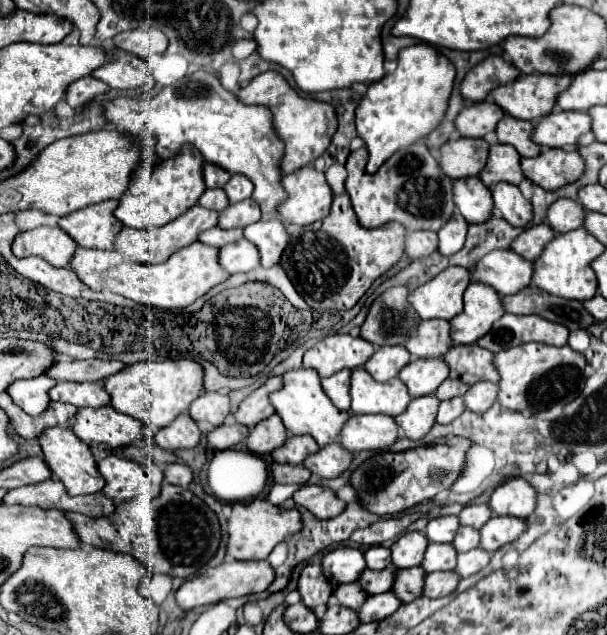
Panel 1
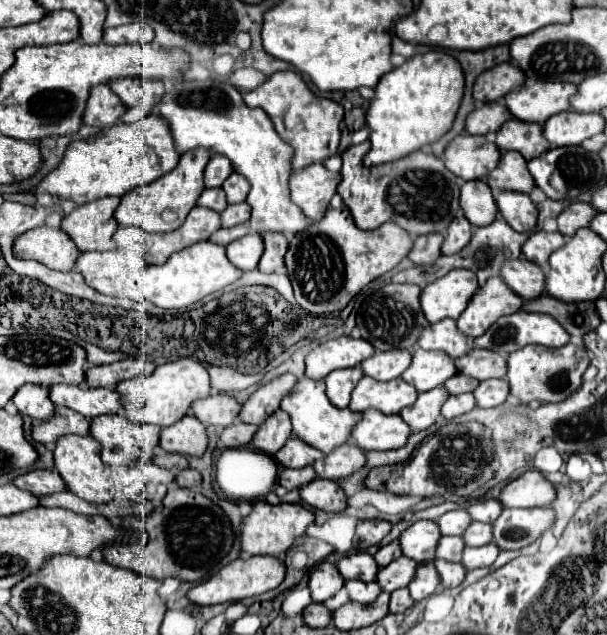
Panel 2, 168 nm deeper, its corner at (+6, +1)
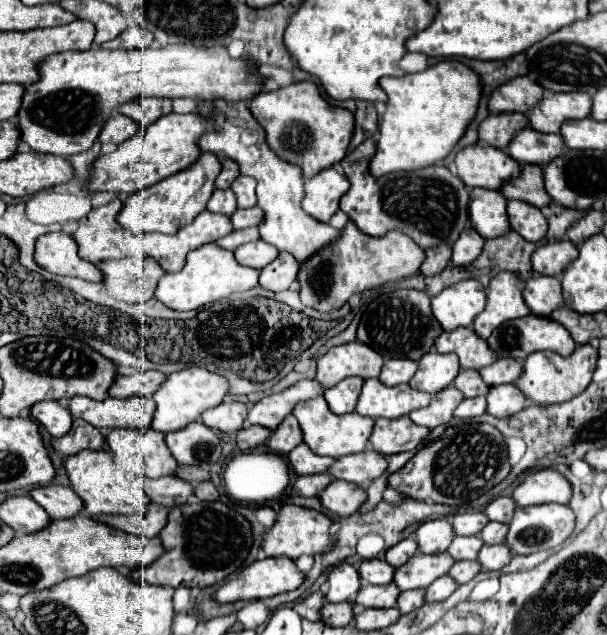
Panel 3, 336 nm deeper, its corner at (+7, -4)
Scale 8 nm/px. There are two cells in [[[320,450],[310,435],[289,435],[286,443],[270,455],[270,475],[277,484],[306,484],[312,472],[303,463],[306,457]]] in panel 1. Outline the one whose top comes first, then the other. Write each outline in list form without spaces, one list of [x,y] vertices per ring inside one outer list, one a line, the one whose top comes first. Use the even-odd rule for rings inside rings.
[[[289,435],[286,443],[271,452],[270,460],[277,464],[303,465],[306,457],[320,450],[310,435]]]
[[[270,462],[270,475],[277,484],[306,484],[312,472],[304,465],[277,464]]]

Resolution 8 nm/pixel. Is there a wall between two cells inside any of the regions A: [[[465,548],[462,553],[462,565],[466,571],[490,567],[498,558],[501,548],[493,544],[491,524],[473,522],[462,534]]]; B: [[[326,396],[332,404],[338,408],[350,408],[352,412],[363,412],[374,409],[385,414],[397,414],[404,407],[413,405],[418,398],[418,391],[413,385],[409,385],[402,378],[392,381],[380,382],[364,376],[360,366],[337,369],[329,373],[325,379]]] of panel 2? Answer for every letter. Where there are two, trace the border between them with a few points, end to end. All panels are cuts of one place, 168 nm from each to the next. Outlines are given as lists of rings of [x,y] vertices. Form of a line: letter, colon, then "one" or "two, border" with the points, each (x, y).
A: two, border (492, 542), (478, 546), (465, 546)
B: two, border (363, 376), (351, 390), (348, 406)

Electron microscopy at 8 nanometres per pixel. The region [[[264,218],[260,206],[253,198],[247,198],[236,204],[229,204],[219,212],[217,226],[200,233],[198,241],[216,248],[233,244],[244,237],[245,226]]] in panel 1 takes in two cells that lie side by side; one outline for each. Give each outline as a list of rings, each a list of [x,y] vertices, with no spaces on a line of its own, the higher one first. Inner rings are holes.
[[[247,198],[236,204],[229,204],[219,212],[218,227],[222,229],[243,228],[264,218],[260,206],[253,198]]]
[[[214,226],[200,233],[198,241],[216,248],[233,244],[244,237],[243,228],[222,229]]]

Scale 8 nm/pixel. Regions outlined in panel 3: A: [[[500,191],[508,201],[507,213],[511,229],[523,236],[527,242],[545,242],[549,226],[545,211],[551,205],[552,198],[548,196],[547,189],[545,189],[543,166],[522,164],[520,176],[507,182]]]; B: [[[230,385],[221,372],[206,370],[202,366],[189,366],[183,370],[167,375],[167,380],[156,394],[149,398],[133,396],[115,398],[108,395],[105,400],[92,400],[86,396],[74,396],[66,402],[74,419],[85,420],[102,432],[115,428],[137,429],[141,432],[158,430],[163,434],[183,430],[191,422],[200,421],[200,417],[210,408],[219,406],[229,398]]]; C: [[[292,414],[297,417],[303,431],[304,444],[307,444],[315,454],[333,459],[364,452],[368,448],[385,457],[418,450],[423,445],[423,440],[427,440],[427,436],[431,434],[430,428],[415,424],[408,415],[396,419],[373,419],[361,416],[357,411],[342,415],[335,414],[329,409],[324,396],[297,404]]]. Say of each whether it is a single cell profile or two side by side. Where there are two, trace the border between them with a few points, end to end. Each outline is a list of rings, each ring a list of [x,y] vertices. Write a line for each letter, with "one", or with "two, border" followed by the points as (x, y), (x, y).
A: two, border (508, 201), (510, 199), (520, 199), (545, 210)
B: two, border (151, 399), (155, 402), (155, 410), (151, 420), (152, 429)
C: two, border (376, 419), (368, 438), (369, 447)

